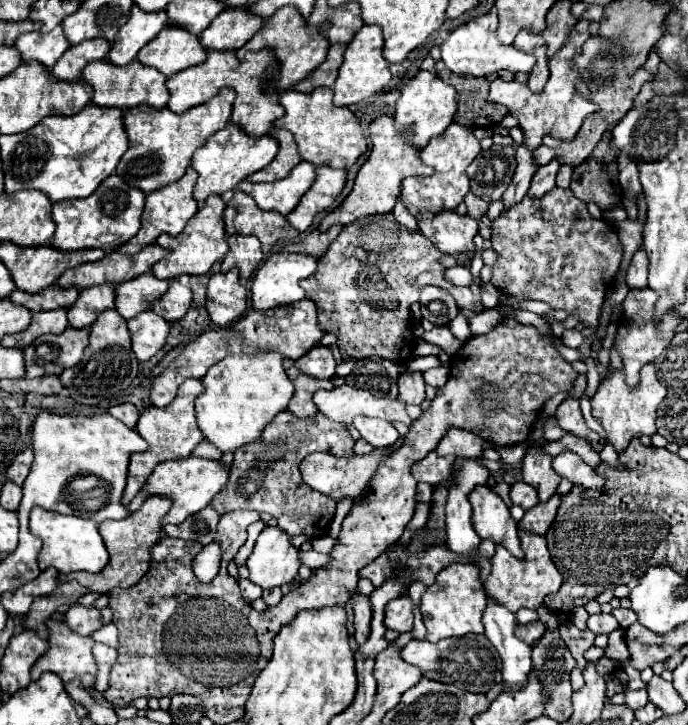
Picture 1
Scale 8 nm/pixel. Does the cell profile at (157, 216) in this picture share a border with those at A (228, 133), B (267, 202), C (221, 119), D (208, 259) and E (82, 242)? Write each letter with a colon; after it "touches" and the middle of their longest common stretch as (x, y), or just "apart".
A: touches (195, 184)
B: apart
C: touches (169, 183)
D: touches (182, 229)
E: touches (140, 225)

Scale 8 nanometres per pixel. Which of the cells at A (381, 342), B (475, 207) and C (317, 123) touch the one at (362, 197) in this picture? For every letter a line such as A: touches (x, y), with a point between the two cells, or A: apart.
A: touches (367, 216)
B: apart
C: touches (366, 135)

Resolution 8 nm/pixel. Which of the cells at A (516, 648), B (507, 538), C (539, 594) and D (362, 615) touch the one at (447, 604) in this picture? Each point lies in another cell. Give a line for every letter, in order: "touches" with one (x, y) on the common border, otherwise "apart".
A: touches (482, 616)
B: apart
C: touches (484, 590)
D: apart

